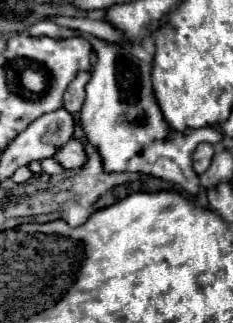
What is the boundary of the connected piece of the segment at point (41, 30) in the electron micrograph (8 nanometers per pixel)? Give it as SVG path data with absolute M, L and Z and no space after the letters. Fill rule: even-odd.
M42 20L42 22L36 22L28 28L28 34L30 36L50 36L50 38L70 38L70 36L76 36L74 30L70 28L62 28L58 24L52 24L48 20Z

